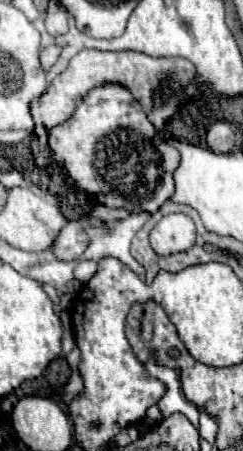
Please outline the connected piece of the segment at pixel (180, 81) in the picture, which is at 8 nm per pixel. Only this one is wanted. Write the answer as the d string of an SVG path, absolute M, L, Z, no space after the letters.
M85 48L77 56L73 56L67 70L61 72L51 82L51 86L33 100L31 115L35 125L53 128L71 116L71 110L75 110L75 106L83 100L83 94L91 90L91 86L99 86L103 82L123 82L123 86L127 86L135 94L151 124L161 130L165 122L179 110L181 100L185 104L205 90L205 86L193 84L193 78L195 68L183 58L153 58L139 52L103 52Z

